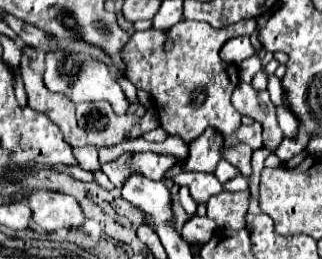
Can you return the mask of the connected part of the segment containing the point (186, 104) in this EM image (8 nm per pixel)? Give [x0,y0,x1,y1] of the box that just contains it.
[122,20,256,144]

